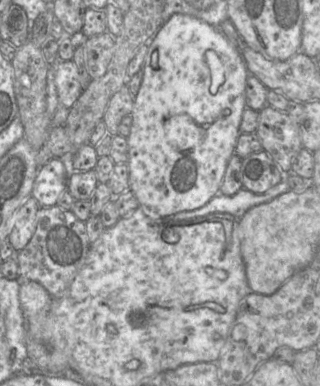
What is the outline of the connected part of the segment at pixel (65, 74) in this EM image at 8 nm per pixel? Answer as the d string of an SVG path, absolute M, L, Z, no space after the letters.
M69 60L57 61L51 67L54 68L59 104L71 108L83 92L76 65L72 60Z

